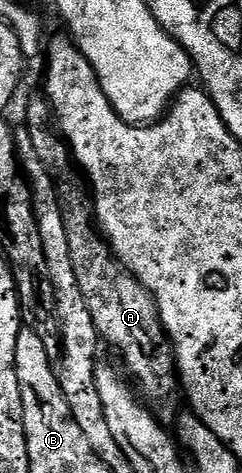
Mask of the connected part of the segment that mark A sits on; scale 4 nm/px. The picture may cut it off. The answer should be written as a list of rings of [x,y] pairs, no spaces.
[[[38,93],[26,105],[24,126],[31,135],[35,153],[39,153],[39,161],[43,161],[56,184],[63,226],[71,244],[71,265],[75,265],[79,289],[83,289],[83,297],[87,297],[87,309],[91,309],[91,317],[95,317],[95,329],[108,346],[110,343],[121,354],[126,369],[133,374],[132,382],[145,390],[146,400],[167,398],[173,390],[178,390],[179,379],[175,374],[173,344],[161,324],[157,303],[153,294],[118,263],[116,255],[109,250],[108,243],[95,226],[95,204],[90,188],[75,166],[68,143],[55,126],[53,107],[44,94]]]

